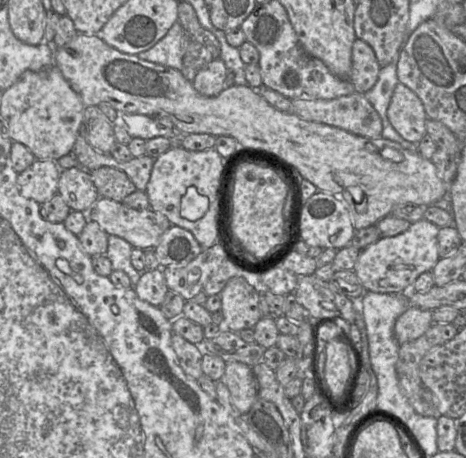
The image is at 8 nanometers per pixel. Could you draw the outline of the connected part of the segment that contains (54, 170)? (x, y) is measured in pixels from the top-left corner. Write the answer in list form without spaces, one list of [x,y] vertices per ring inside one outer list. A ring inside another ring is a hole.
[[[37,160],[17,175],[22,196],[42,204],[58,193],[60,168],[54,160]]]

